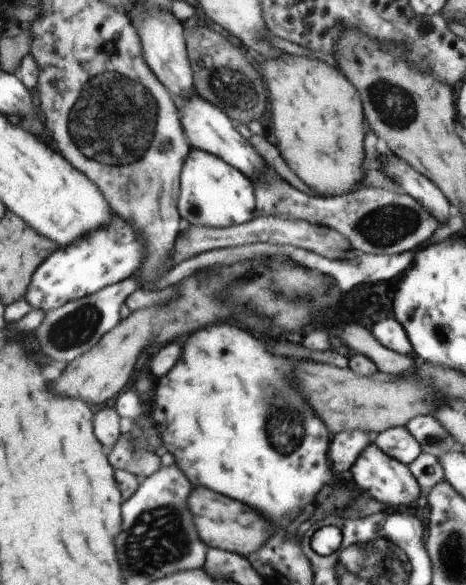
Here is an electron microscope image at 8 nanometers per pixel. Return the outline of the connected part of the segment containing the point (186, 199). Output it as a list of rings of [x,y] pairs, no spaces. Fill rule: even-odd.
[[[193,150],[180,172],[180,180],[181,200],[177,200],[177,208],[181,208],[181,218],[193,226],[199,224],[211,228],[227,228],[229,225],[248,223],[259,215],[252,181],[212,153]]]

